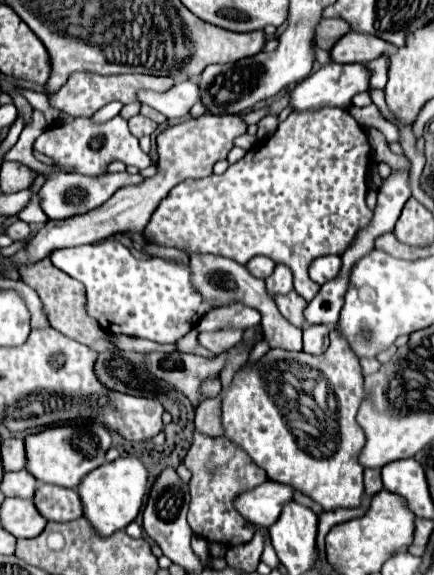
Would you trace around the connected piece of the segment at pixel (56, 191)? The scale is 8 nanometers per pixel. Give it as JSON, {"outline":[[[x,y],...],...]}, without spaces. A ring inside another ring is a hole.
{"outline":[[[48,172],[46,176],[46,196],[40,196],[42,210],[50,220],[62,220],[76,214],[86,214],[98,206],[102,206],[118,188],[128,184],[142,182],[142,176],[132,176],[128,172],[120,174],[104,174],[102,178],[84,178],[80,174],[64,174],[64,172]]]}

